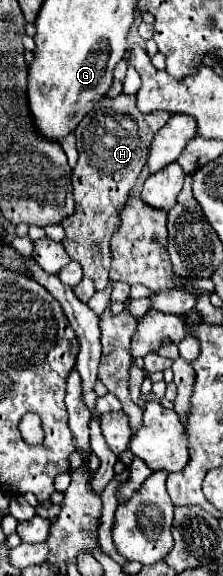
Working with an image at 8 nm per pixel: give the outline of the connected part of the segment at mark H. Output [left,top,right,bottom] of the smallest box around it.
[61,94,171,290]

